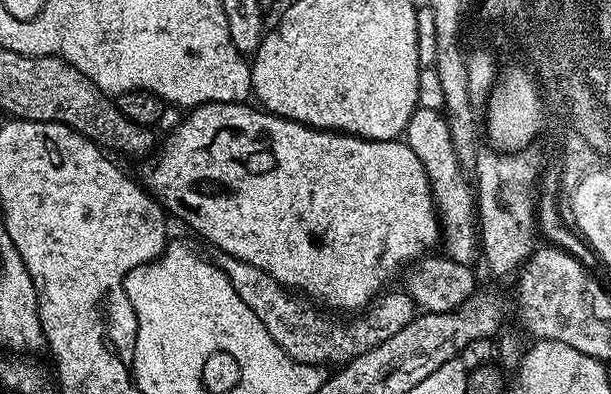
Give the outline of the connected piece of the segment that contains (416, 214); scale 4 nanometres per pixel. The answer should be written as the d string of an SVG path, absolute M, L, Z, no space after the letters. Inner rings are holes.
M212 102L211 104L203 104L202 106L192 107L188 111L189 114L177 127L173 130L173 135L166 140L165 143L160 143L159 149L156 151L155 157L152 159L153 167L149 170L149 175L143 179L144 185L147 187L150 194L161 203L162 207L170 215L173 214L181 222L186 222L195 233L201 238L206 238L213 246L218 246L216 249L223 254L230 254L235 256L239 260L243 260L247 264L251 264L255 268L259 268L263 272L267 272L273 279L280 284L280 286L286 288L294 288L298 286L302 290L300 293L304 295L306 299L312 300L318 307L324 308L329 312L337 312L333 310L353 310L349 312L361 312L365 307L370 305L376 299L377 295L382 293L390 285L388 283L397 274L397 269L400 266L408 267L410 264L416 263L418 260L426 257L430 253L429 250L433 245L438 245L439 239L442 237L443 231L441 229L441 223L439 221L439 215L437 213L437 207L433 205L433 193L431 192L431 184L429 183L428 176L425 175L425 169L423 164L419 164L419 156L415 156L415 152L411 152L411 148L404 144L374 144L369 138L354 138L352 136L344 139L345 143L341 146L341 151L337 154L337 138L338 135L331 130L316 130L314 126L305 126L302 122L292 122L289 118L280 118L278 114L271 114L264 108L258 108L256 105L249 106L245 102Z

